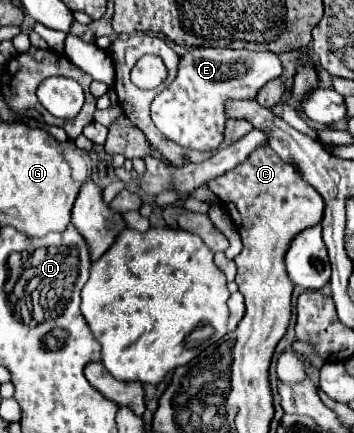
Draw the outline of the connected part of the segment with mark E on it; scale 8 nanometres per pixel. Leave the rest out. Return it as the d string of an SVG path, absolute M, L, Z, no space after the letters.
M190 48L186 54L180 56L178 62L178 74L174 82L164 88L152 102L152 120L156 128L176 144L192 150L216 150L224 140L224 124L226 124L226 112L224 104L228 100L254 100L258 90L278 78L282 74L282 64L278 54L270 52L250 52L250 50L228 50L228 48Z

